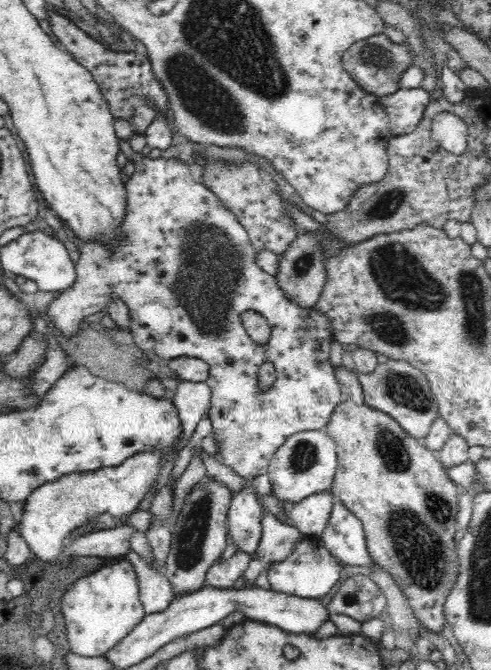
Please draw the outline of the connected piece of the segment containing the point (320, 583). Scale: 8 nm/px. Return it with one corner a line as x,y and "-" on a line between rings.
304,538
290,557
270,566
267,579
276,592
296,598
320,599
336,586
343,567
344,564
326,550
320,538

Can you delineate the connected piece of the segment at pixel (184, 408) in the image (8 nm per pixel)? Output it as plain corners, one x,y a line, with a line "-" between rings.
180,380
177,385
176,393
172,403
177,408
179,419
182,425
182,438
166,449
162,462
160,462
160,470
170,460
174,462
175,456
188,444
188,440
192,438
197,424
208,417
208,411
211,405
212,389
207,382
194,383
190,381

